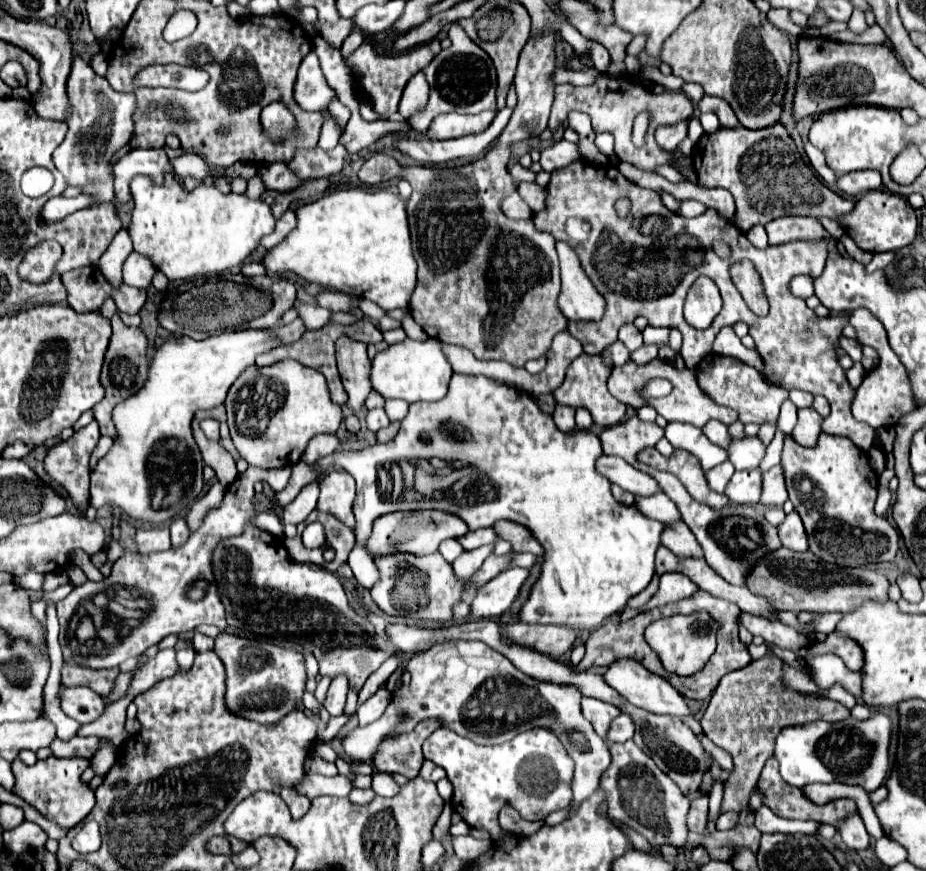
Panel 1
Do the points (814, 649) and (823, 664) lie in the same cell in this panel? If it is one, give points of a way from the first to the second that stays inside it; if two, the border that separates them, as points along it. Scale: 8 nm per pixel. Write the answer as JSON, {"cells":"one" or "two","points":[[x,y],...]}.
{"cells":"two","points":[[810,657],[833,653],[838,655],[838,657],[840,657],[840,659],[844,661],[848,669],[851,669],[855,672],[861,672]]}

